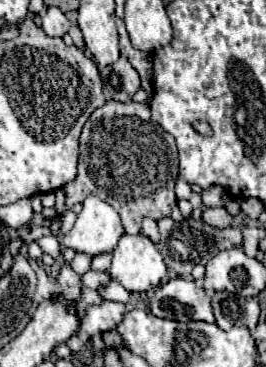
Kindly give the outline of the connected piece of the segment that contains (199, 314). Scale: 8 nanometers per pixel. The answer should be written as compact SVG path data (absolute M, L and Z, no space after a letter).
M177 277L153 291L149 299L151 313L171 321L207 321L213 323L211 299L203 287L191 279Z

